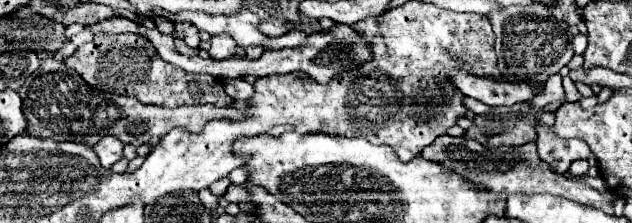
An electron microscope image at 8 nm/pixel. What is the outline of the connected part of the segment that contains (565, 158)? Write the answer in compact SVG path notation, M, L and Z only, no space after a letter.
M538 125L538 155L556 173L566 173L576 159L590 159L592 151L580 139L560 139L550 129Z

